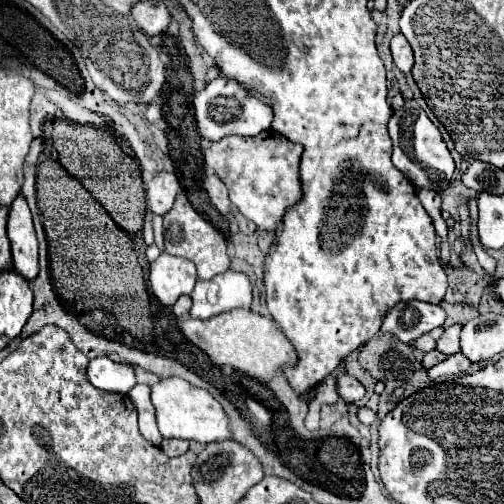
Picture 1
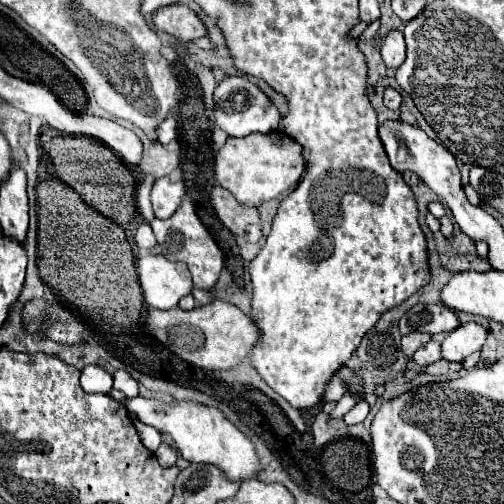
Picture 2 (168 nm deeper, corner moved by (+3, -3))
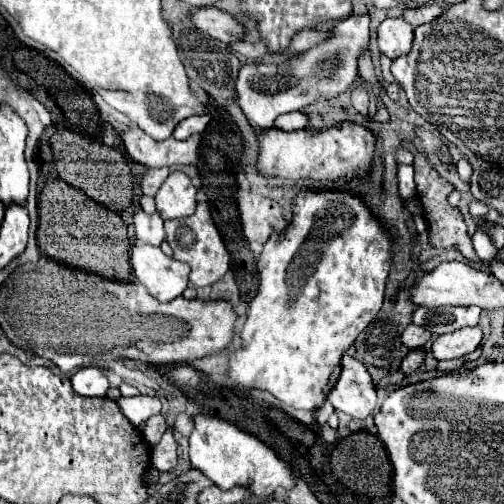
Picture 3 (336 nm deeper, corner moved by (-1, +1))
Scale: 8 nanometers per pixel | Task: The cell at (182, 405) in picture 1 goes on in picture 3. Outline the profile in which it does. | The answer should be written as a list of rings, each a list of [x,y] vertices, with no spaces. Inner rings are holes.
[[[206,415],[194,419],[194,429],[190,433],[190,463],[220,489],[244,485],[256,497],[268,497],[294,485],[288,465],[266,443],[218,417]]]

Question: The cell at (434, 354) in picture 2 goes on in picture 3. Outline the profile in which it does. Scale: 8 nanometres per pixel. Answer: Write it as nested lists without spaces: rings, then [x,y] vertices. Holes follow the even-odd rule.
[[[422,347],[422,349],[414,349],[414,351],[410,351],[410,353],[402,359],[402,363],[400,363],[400,371],[402,371],[404,375],[414,373],[414,371],[422,365],[424,357],[426,357],[426,349],[424,349],[424,347]]]

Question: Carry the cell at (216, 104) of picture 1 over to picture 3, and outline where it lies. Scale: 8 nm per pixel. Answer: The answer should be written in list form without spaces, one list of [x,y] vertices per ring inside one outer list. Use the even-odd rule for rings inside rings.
[[[368,13],[352,15],[340,21],[332,29],[332,33],[334,37],[330,41],[308,49],[300,57],[292,59],[288,67],[276,67],[264,63],[252,63],[240,67],[240,75],[236,81],[236,103],[248,121],[252,121],[262,129],[270,129],[274,127],[274,119],[278,115],[300,111],[302,107],[314,103],[320,97],[332,99],[352,85],[358,73],[356,57],[368,47],[370,15]]]

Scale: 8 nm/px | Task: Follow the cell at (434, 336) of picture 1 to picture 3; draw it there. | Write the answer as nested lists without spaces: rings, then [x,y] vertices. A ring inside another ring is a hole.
[[[408,325],[402,333],[402,343],[408,347],[408,349],[416,349],[416,347],[424,347],[426,343],[430,341],[430,333],[428,329],[424,327],[418,327],[418,325]]]

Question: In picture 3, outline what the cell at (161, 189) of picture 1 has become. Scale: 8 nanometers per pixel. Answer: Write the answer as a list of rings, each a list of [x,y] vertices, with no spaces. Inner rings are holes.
[[[174,171],[156,193],[156,209],[162,219],[188,217],[196,209],[196,187],[182,171]]]

